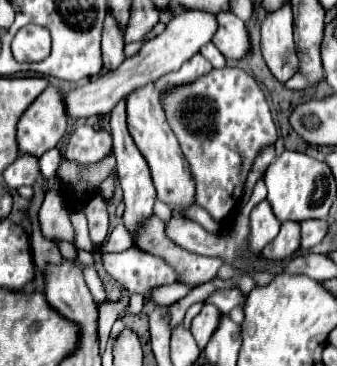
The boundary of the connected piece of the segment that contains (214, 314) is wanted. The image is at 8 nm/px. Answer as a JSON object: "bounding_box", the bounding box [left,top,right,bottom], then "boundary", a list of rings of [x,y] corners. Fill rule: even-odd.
{"bounding_box":[191,305,221,349],"boundary":[[[207,305],[203,307],[203,311],[193,319],[191,323],[191,333],[199,345],[199,349],[205,349],[207,343],[211,341],[215,329],[219,327],[219,321],[221,321],[221,311],[215,307],[215,305]]]}

